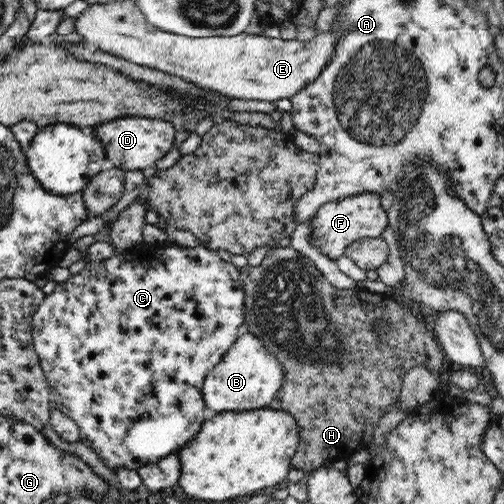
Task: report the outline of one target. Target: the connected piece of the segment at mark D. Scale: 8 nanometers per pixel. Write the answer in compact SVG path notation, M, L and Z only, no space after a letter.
M148 117L115 118L89 130L100 141L108 166L114 166L125 172L142 171L154 165L156 160L160 160L170 150L176 134L176 129L170 121Z

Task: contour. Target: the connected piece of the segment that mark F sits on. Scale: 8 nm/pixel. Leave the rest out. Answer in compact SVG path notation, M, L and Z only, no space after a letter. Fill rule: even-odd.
M366 192L337 202L328 202L316 212L310 225L310 245L330 261L337 261L346 255L346 250L356 240L378 238L388 226L388 216L382 211L380 197Z

